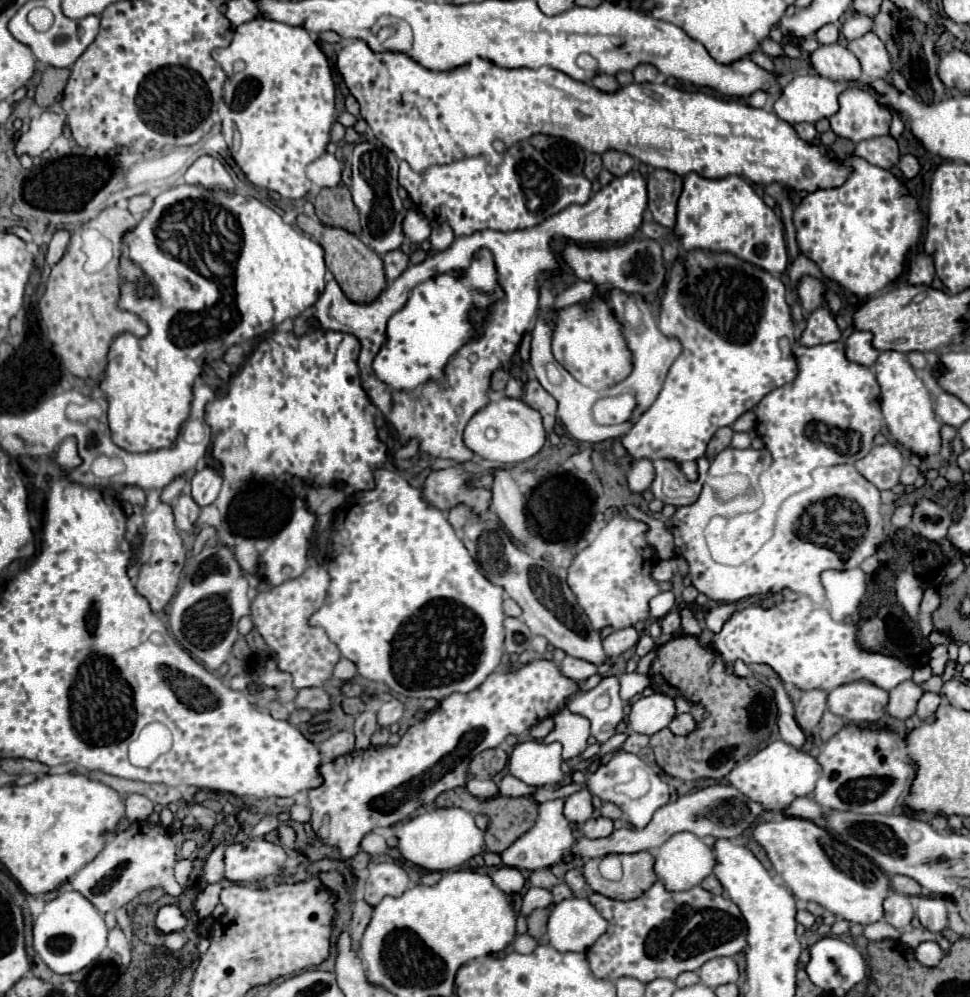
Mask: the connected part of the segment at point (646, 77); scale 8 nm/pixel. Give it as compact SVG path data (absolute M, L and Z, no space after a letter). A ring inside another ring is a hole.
M638 65L638 69L634 69L636 83L650 83L656 79L656 75L658 75L658 69L654 69L654 65Z

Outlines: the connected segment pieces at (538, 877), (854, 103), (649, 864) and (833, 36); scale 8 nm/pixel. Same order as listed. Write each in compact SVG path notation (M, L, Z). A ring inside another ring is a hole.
M540 869L540 871L534 871L530 875L530 883L534 887L542 887L542 889L552 889L556 883L558 883L558 877L550 871L550 869Z
M848 87L840 93L840 109L830 117L832 131L854 143L888 135L890 111L876 103L876 97L860 87Z
M638 851L630 855L620 855L624 875L620 881L608 881L600 875L598 863L600 859L590 859L584 863L582 873L586 877L586 883L592 887L592 891L602 893L610 899L630 901L640 897L650 885L656 883L654 873L654 857L650 851Z
M826 25L826 27L820 27L816 31L816 41L818 43L836 43L838 39L838 27L836 25Z

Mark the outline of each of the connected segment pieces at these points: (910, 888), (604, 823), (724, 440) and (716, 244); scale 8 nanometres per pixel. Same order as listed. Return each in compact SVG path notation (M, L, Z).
M892 875L890 883L892 883L892 889L902 895L920 895L922 893L922 887L906 875Z
M598 817L598 819L588 819L588 821L580 827L580 831L582 831L584 837L588 837L588 839L600 839L600 837L608 837L608 835L614 831L614 827L612 827L612 821L610 821L610 819Z
M722 427L722 429L718 429L718 431L714 433L714 437L710 439L708 449L706 449L706 459L708 459L708 461L712 461L722 449L726 449L726 447L730 445L732 433L734 433L732 427Z
M694 173L686 175L678 197L676 225L672 227L672 233L678 237L684 251L704 249L714 253L732 253L738 259L768 271L770 275L782 275L788 267L780 219L756 195L752 185L738 175L724 179L704 179Z

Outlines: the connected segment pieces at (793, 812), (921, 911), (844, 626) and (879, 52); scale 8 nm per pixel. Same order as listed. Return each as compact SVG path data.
M798 797L782 813L788 815L788 817L800 817L800 819L808 819L808 821L822 823L824 809L820 805L816 805L814 801L810 801L808 797Z
M918 897L916 917L932 933L942 933L948 927L948 907L944 897Z
M800 595L796 601L784 599L770 609L762 605L750 605L742 611L734 611L722 625L720 633L714 635L712 647L714 653L724 661L724 665L730 665L738 659L746 665L768 665L784 683L792 683L800 691L830 691L852 681L868 681L890 691L912 677L914 669L906 667L896 657L862 649L856 631L856 621L834 621L824 605L814 603L806 595Z
M868 31L862 37L850 41L848 49L860 61L864 79L878 79L878 77L886 77L890 73L890 69L892 69L890 55L874 31Z

